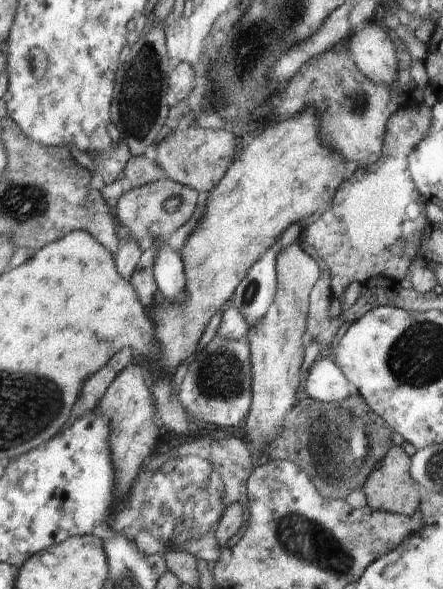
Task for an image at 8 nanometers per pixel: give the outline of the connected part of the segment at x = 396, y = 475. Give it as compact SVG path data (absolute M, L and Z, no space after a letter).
M393 445L361 489L365 492L367 506L375 510L405 515L413 515L420 509L420 485L409 475L409 463L412 463L412 459L409 459L405 450L401 446Z

